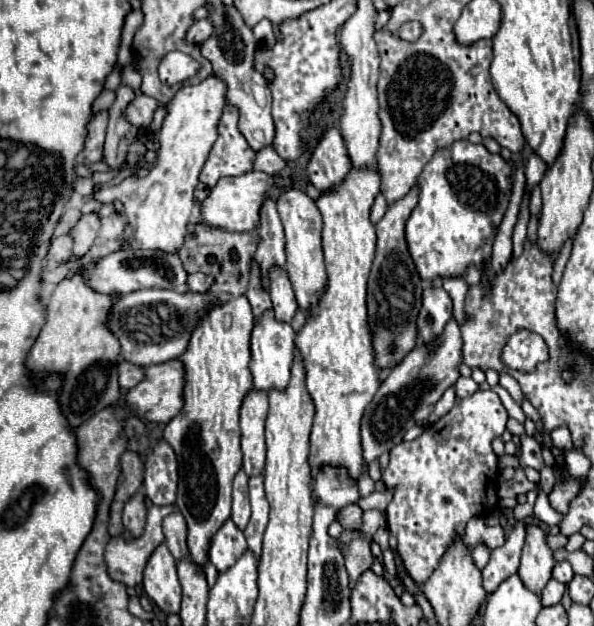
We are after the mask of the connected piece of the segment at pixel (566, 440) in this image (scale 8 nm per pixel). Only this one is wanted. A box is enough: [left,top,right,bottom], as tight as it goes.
[551,427,573,451]

